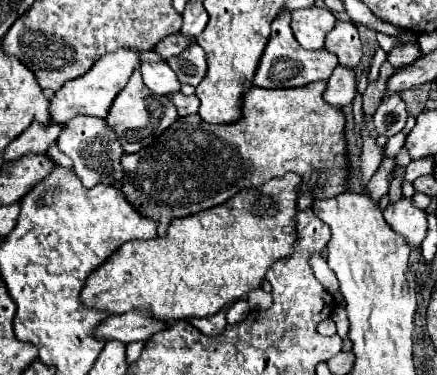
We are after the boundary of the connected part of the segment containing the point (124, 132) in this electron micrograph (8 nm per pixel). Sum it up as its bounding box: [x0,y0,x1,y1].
[107,70,179,154]

